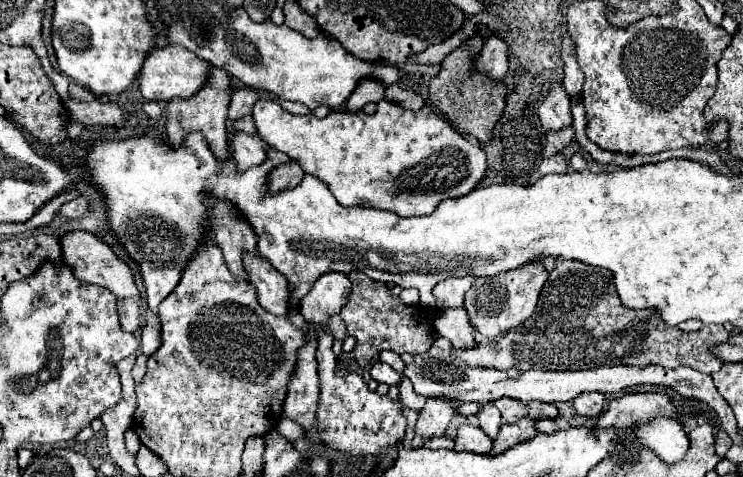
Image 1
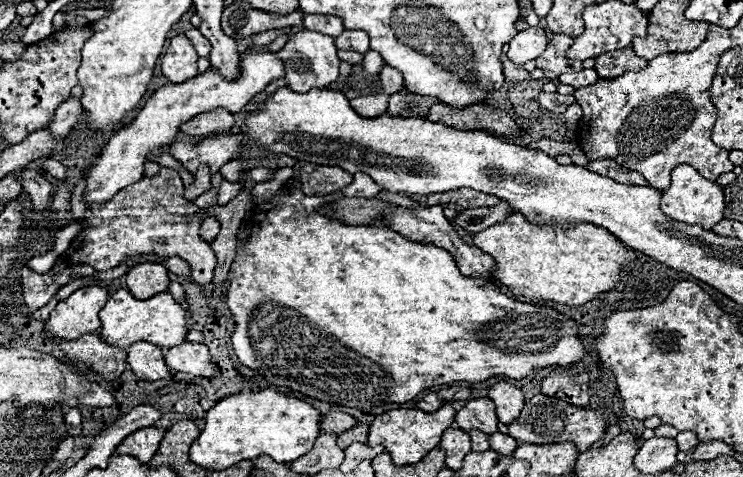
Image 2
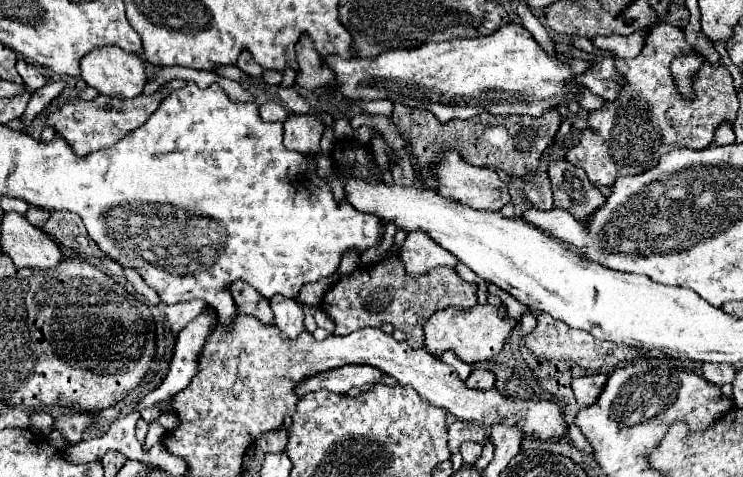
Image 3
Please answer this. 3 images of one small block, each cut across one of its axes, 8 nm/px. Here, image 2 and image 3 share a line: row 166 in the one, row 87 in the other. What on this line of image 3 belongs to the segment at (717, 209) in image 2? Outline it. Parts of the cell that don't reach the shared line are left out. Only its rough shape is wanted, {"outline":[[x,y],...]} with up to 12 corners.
{"outline":[[702,54],[672,60],[670,72],[684,100],[694,98],[694,76],[704,64]]}

